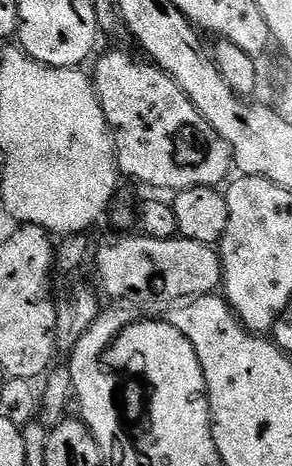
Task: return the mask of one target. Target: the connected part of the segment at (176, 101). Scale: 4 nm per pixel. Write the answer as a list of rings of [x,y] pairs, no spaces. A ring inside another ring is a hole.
[[[114,50],[104,55],[92,70],[94,90],[98,93],[100,108],[104,108],[110,135],[114,137],[119,171],[134,182],[151,186],[154,192],[221,187],[231,177],[234,166],[230,145],[194,109],[176,80],[149,61],[138,58],[126,50]]]

